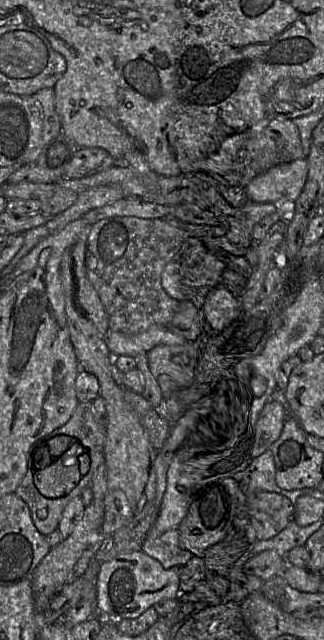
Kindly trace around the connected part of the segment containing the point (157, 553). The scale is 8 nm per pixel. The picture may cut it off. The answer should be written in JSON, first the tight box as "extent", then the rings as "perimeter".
{"extent":[141,529,194,569],"perimeter":[[[175,529],[162,534],[146,536],[141,550],[157,560],[165,569],[170,569],[187,561],[194,553],[186,546],[180,546],[175,541]]]}

